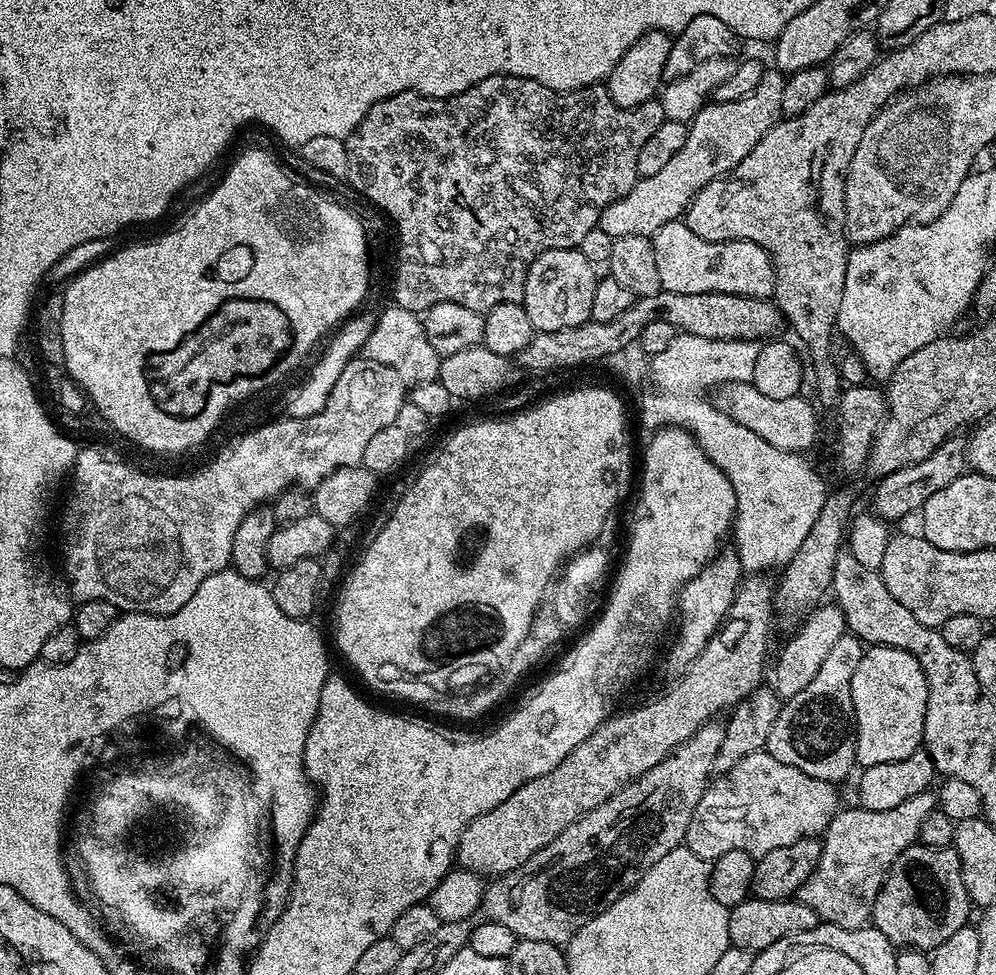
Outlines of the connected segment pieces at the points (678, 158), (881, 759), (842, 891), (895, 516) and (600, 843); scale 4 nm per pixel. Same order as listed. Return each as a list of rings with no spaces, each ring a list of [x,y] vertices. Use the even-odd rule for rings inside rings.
[[[765,70],[762,74],[762,82],[758,82],[758,86],[754,86],[754,90],[750,90],[750,94],[746,94],[746,98],[738,98],[738,102],[705,104],[704,108],[698,110],[698,114],[688,124],[686,142],[683,144],[682,150],[678,150],[678,154],[674,154],[674,158],[670,158],[669,164],[662,170],[658,170],[658,174],[639,177],[636,185],[626,194],[622,194],[622,198],[610,202],[610,206],[606,206],[602,210],[598,226],[602,230],[606,230],[606,234],[610,234],[613,238],[618,236],[651,238],[656,235],[658,230],[662,230],[662,226],[666,226],[666,222],[681,219],[687,213],[690,202],[705,186],[722,178],[730,170],[734,170],[734,166],[738,166],[738,162],[742,162],[742,158],[746,158],[746,154],[750,154],[750,150],[754,150],[754,146],[758,146],[762,137],[774,125],[780,123],[782,119],[782,86],[785,79],[785,73]]]
[[[885,644],[865,647],[850,694],[856,715],[856,762],[861,769],[910,758],[923,745],[928,683],[914,654]]]
[[[927,791],[914,794],[914,798],[902,802],[902,806],[894,806],[894,810],[866,810],[859,806],[846,808],[837,811],[835,818],[824,829],[818,866],[800,887],[798,899],[810,906],[810,910],[814,910],[814,914],[818,914],[825,924],[843,928],[863,928],[869,923],[872,904],[888,877],[890,866],[897,856],[902,854],[902,850],[919,841],[922,822],[932,812],[937,811],[938,800],[931,791]]]
[[[949,438],[930,454],[930,458],[922,458],[922,462],[914,462],[910,466],[902,466],[890,474],[879,477],[875,481],[876,489],[873,490],[873,513],[885,522],[893,522],[912,513],[917,513],[924,507],[927,498],[938,494],[938,490],[950,486],[954,478],[965,475],[966,472],[966,444],[963,439]]]
[[[719,719],[708,721],[666,759],[658,762],[654,770],[646,770],[646,774],[606,798],[602,806],[594,806],[594,810],[570,822],[554,842],[542,846],[542,850],[522,862],[522,866],[495,877],[485,887],[479,915],[490,922],[502,922],[502,926],[514,930],[519,939],[567,945],[577,930],[590,922],[590,918],[609,908],[623,892],[630,891],[644,877],[644,872],[658,862],[658,858],[666,858],[670,850],[684,844],[690,818],[713,779],[714,758],[718,758],[718,750],[722,750],[723,737],[724,724]]]

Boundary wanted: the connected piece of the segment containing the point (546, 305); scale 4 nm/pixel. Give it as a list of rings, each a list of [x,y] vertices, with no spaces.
[[[579,247],[555,248],[538,254],[528,268],[522,301],[536,331],[553,332],[588,323],[594,310],[596,272],[597,269],[588,261],[586,254],[580,252]]]

